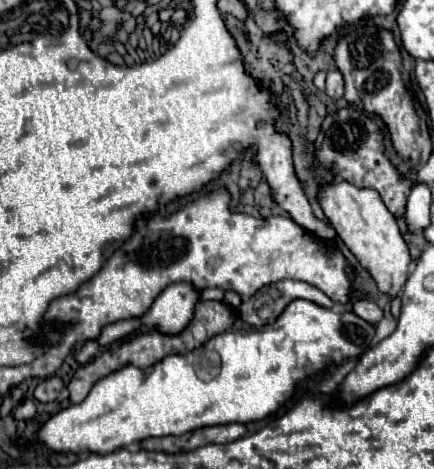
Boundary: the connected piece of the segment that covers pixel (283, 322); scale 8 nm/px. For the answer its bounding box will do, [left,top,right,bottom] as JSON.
[37,299,375,453]

